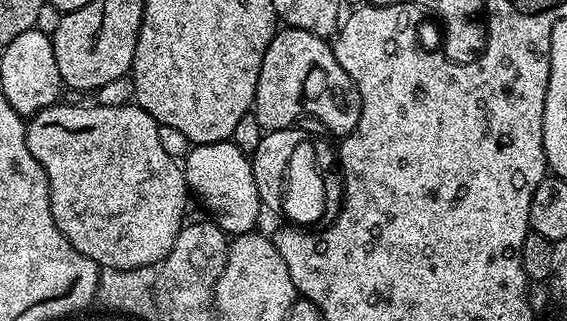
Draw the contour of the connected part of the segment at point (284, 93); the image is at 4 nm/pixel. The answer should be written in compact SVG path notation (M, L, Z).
M284 26L273 36L270 46L266 46L262 70L258 74L254 111L265 132L290 128L300 122L303 116L313 116L318 123L325 124L336 138L343 138L349 136L358 126L358 118L362 114L362 98L350 74L346 74L346 70L338 66L338 58L334 58L332 45L325 37L310 34L310 30Z

